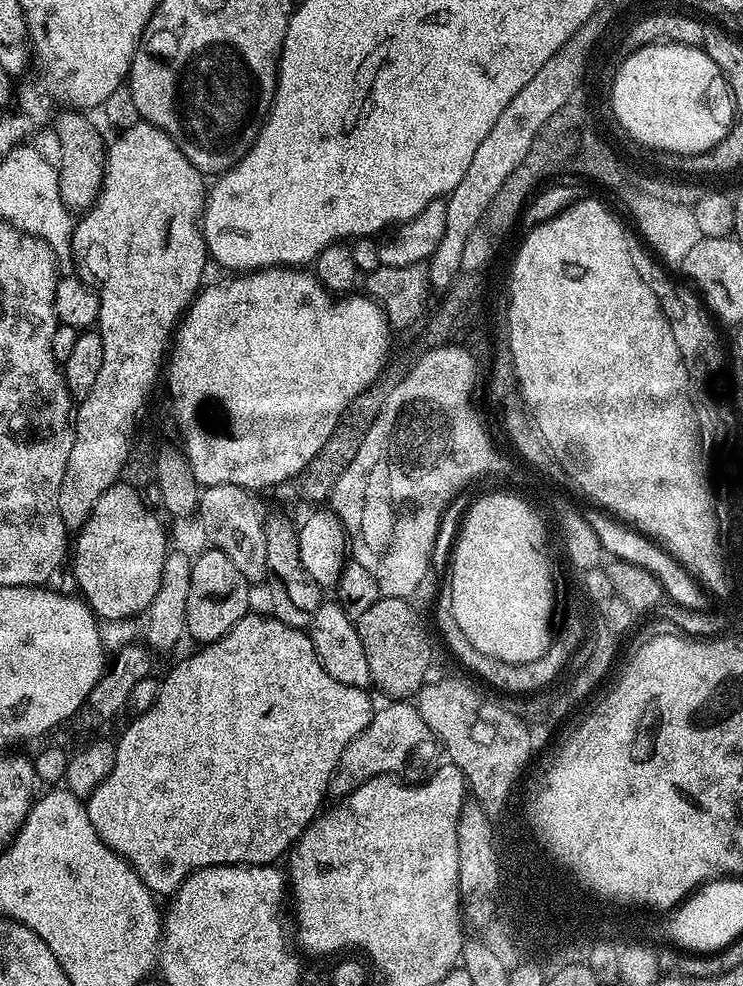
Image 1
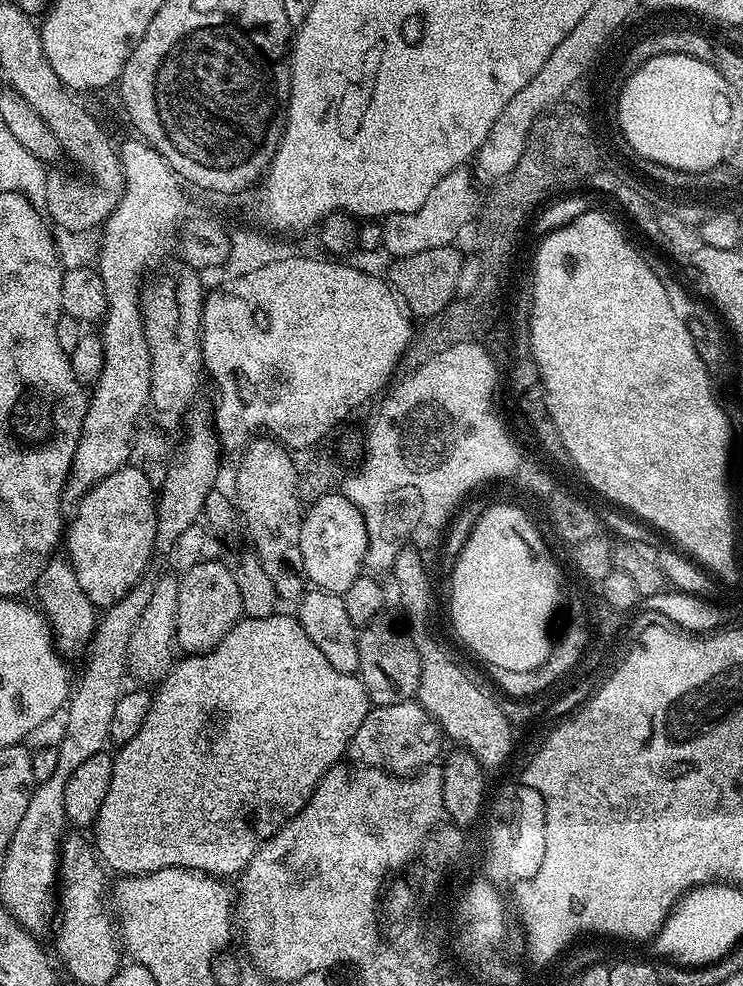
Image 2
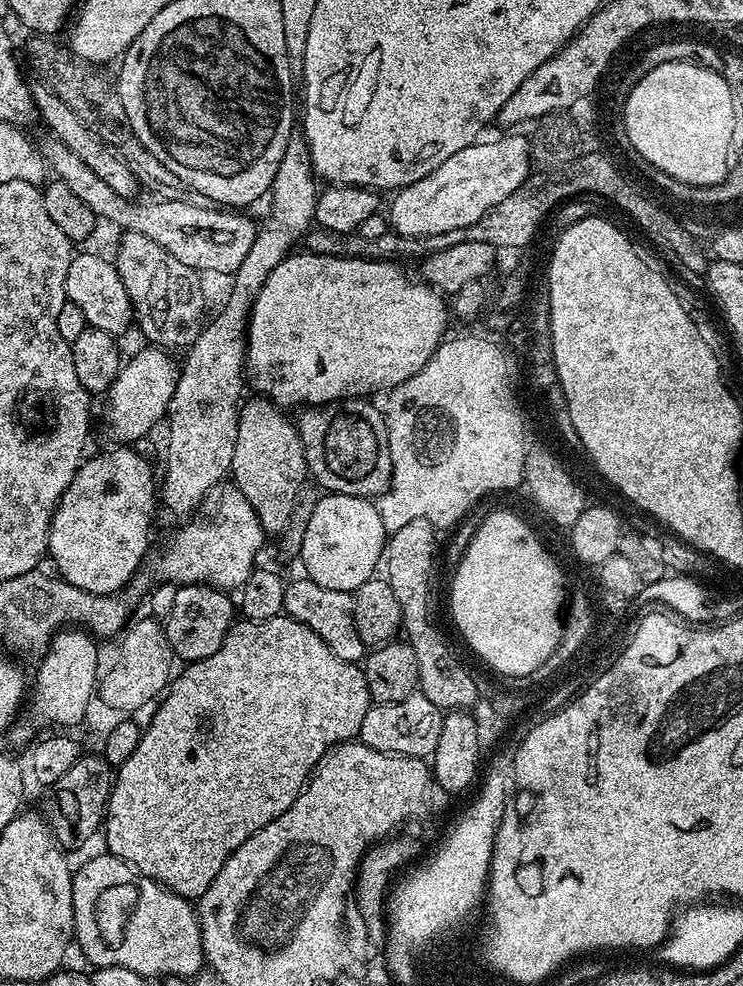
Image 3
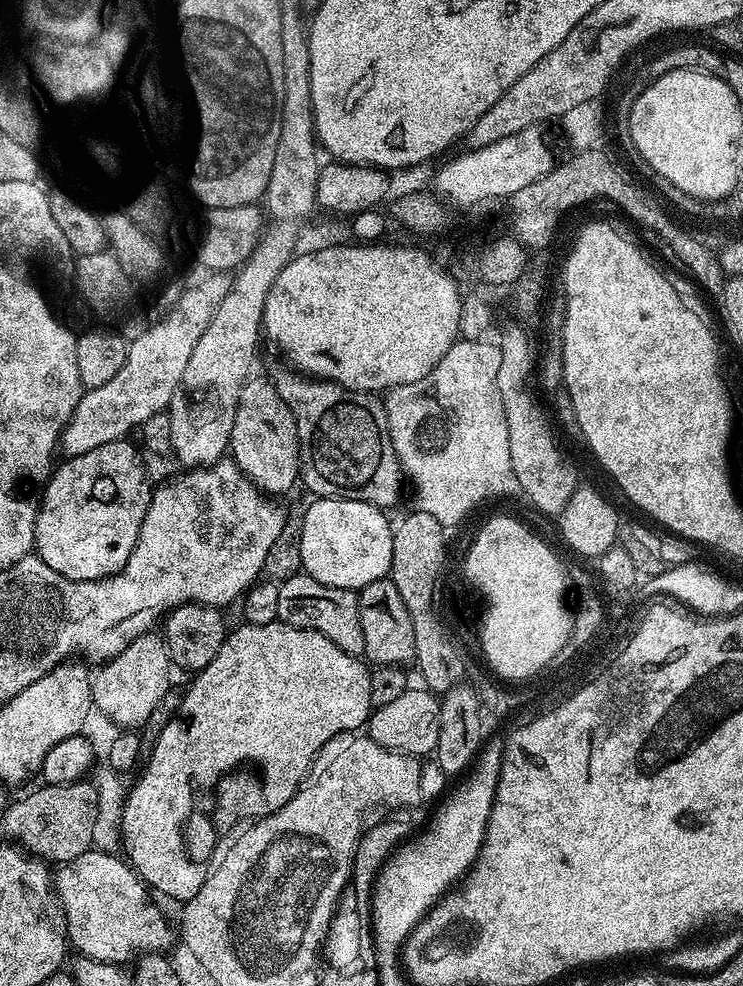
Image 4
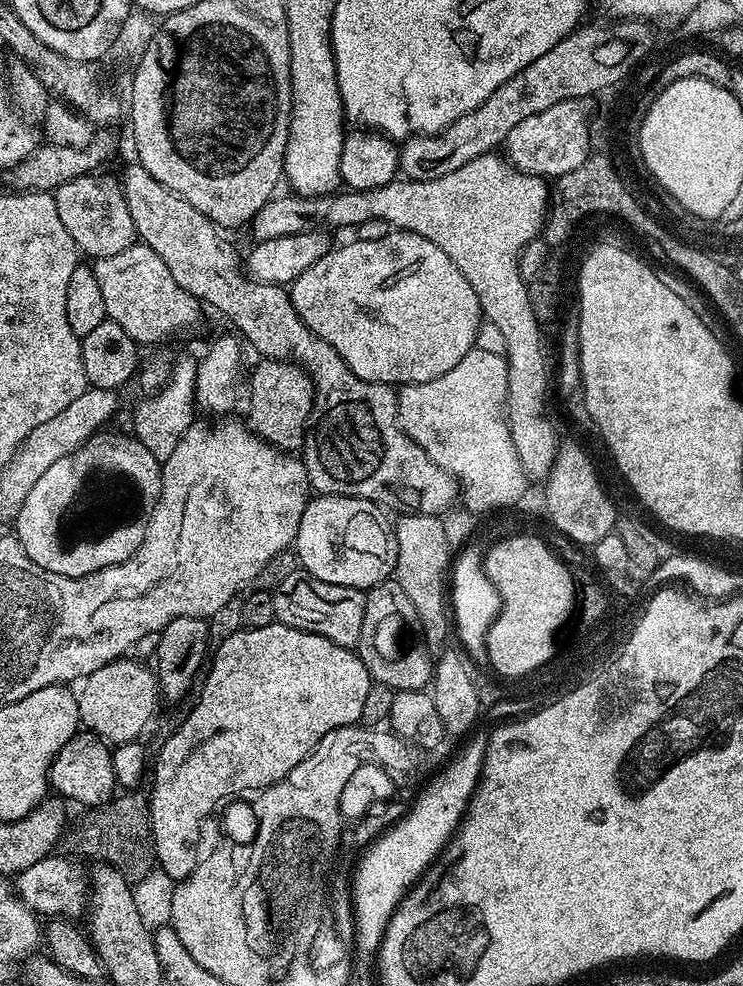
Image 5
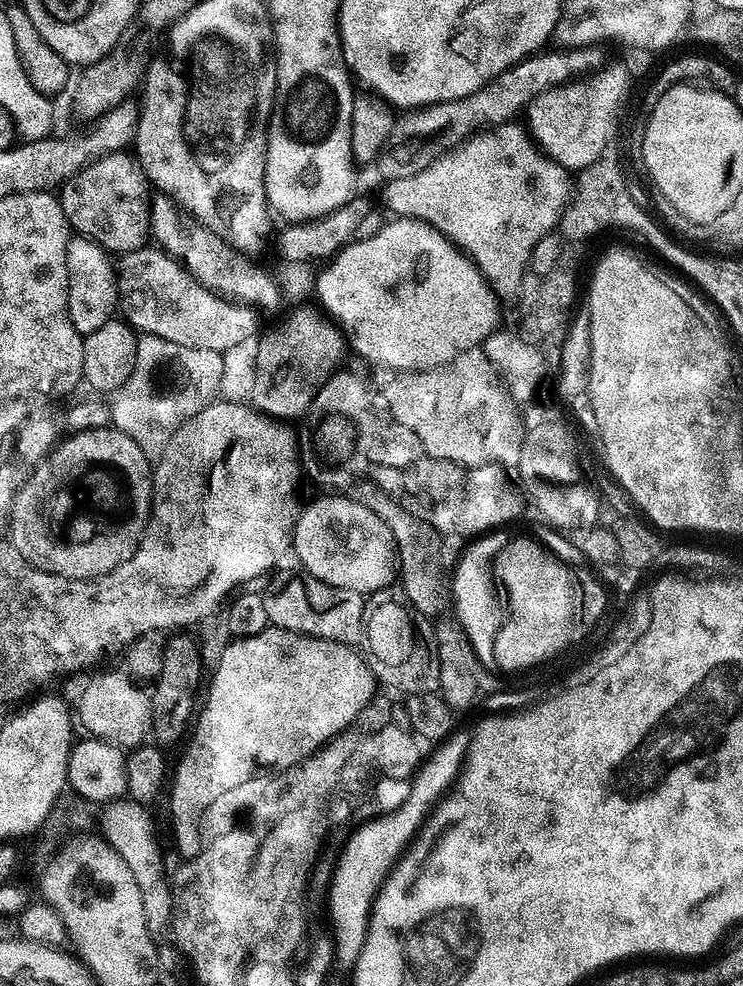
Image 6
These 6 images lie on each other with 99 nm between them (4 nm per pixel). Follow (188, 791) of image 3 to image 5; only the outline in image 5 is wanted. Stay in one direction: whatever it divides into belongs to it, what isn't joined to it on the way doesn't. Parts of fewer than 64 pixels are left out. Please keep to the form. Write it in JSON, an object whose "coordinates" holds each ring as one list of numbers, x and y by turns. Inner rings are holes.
{"coordinates":[[273,622,262,626,261,628,245,628,242,627,239,632,232,633,228,638,218,644,214,655,210,660,210,674,206,678,206,690,202,691,202,696,198,698,196,704,191,705,188,717,180,724,180,729,169,738,164,744,164,749,158,754,160,760,170,760,173,755,188,748,188,744,200,740,200,736,204,736,208,732,213,732,218,726,223,726,235,720,264,720,268,723,268,732,282,745,282,758,287,764,287,767,296,770,299,763,306,759,312,751,314,746,322,738,326,738,326,734,330,734,335,728,348,728,355,725,360,720,362,714,362,705,366,703,366,693,370,691,370,686,374,683,372,675,366,670,366,666,360,660,359,655,353,649,343,648,334,642,330,642,326,638,322,638,313,632,303,632,297,628,291,628,279,622]]}

